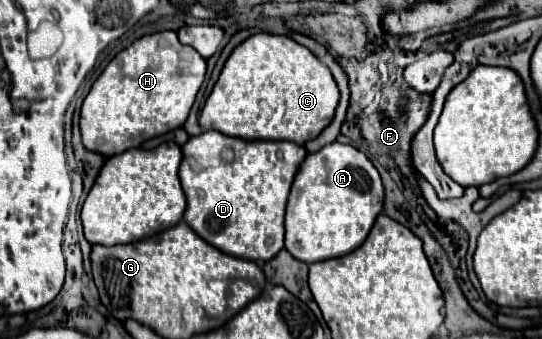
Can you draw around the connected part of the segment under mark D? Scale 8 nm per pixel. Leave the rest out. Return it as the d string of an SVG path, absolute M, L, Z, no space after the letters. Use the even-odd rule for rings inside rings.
M208 130L200 136L190 138L182 146L182 154L184 158L180 164L180 182L188 200L184 222L202 240L210 242L212 246L218 246L218 250L222 250L224 254L246 258L252 262L266 262L274 258L284 248L284 208L294 174L308 154L306 148L288 140L240 140ZM224 154L232 154L232 158L228 160L224 158Z

